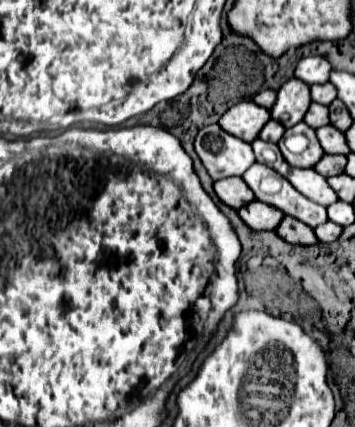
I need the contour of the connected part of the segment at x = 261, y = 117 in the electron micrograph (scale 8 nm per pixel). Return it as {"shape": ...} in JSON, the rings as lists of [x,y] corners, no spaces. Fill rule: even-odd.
{"shape":[[[242,100],[236,106],[232,106],[220,118],[218,124],[228,134],[232,134],[244,142],[254,142],[268,120],[270,120],[270,112],[266,108],[254,104],[252,100]]]}

